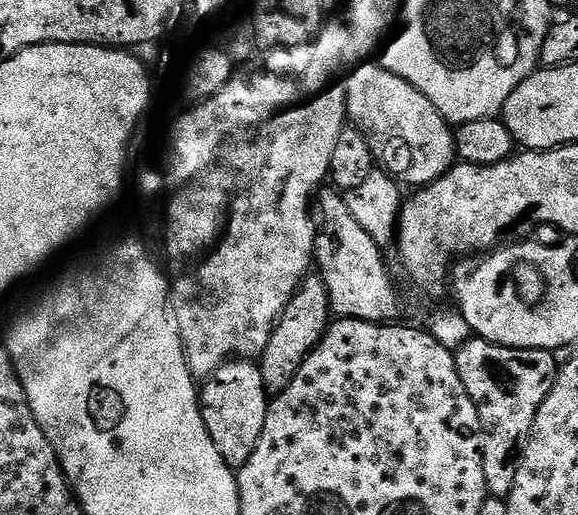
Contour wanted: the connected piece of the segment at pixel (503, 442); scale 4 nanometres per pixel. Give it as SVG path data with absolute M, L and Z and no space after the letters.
M478 338L460 346L455 352L455 361L461 380L465 382L465 390L469 390L469 398L473 398L479 408L483 427L483 465L487 491L490 495L506 498L510 496L517 482L519 457L523 454L523 447L527 445L533 422L537 422L537 410L541 410L545 398L549 398L549 390L553 390L561 365L556 362L554 352L546 352L540 348L510 348Z

